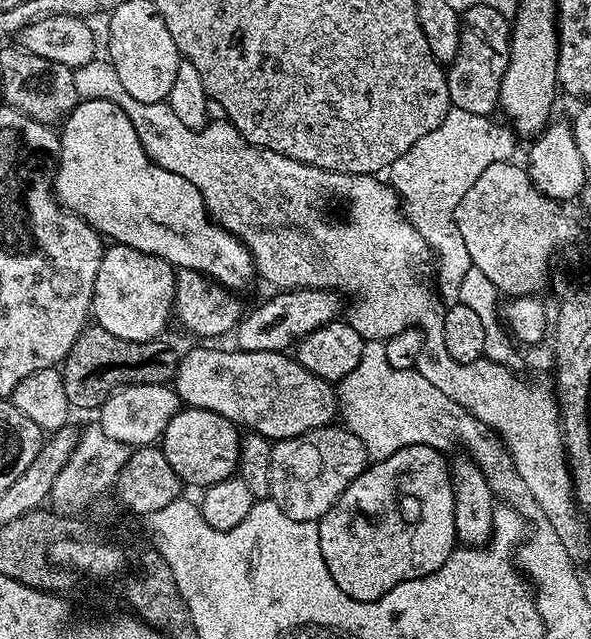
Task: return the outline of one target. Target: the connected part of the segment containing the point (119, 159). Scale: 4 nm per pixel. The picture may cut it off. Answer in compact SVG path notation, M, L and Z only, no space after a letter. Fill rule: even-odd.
M84 99L62 120L53 194L66 210L86 219L108 240L161 257L176 269L199 271L219 286L236 293L243 293L251 282L256 282L255 259L251 250L232 231L223 230L207 214L201 193L192 183L152 163L137 137L137 129L133 129L133 121L129 121L127 114L113 105L113 101Z

